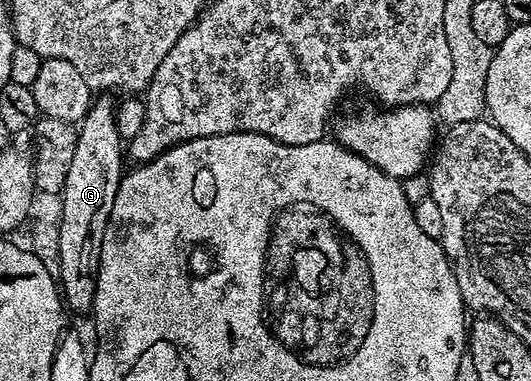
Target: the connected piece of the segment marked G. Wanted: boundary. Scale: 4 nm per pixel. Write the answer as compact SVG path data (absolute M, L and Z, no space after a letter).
M99 97L92 102L83 122L78 124L77 149L69 165L69 177L61 192L63 212L57 217L60 231L60 275L57 286L68 312L90 312L95 305L95 272L99 269L101 241L113 213L119 182L123 180L125 147L115 120L116 104Z

